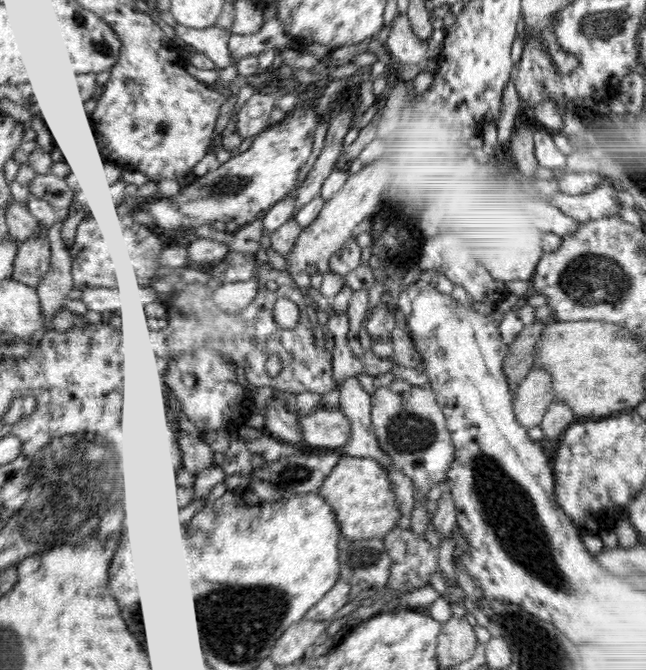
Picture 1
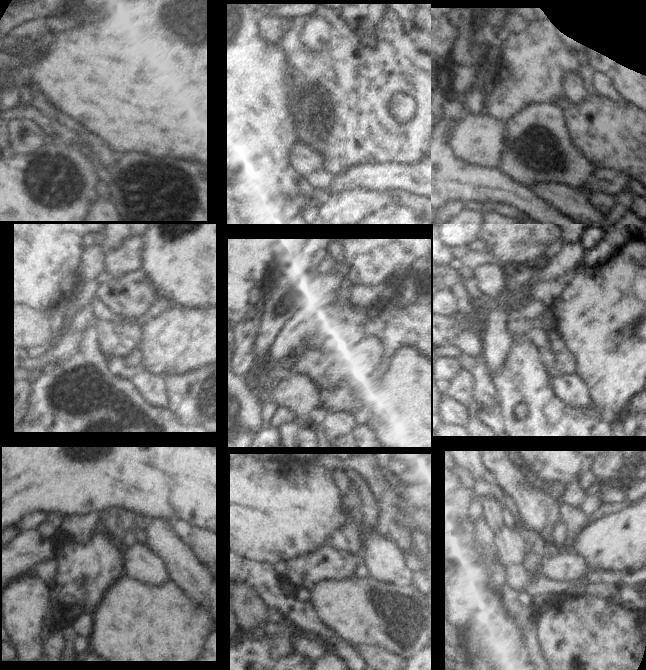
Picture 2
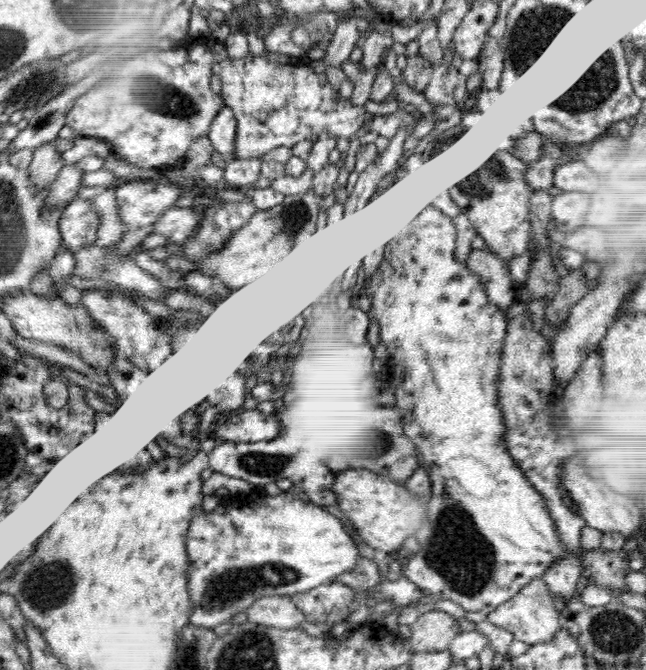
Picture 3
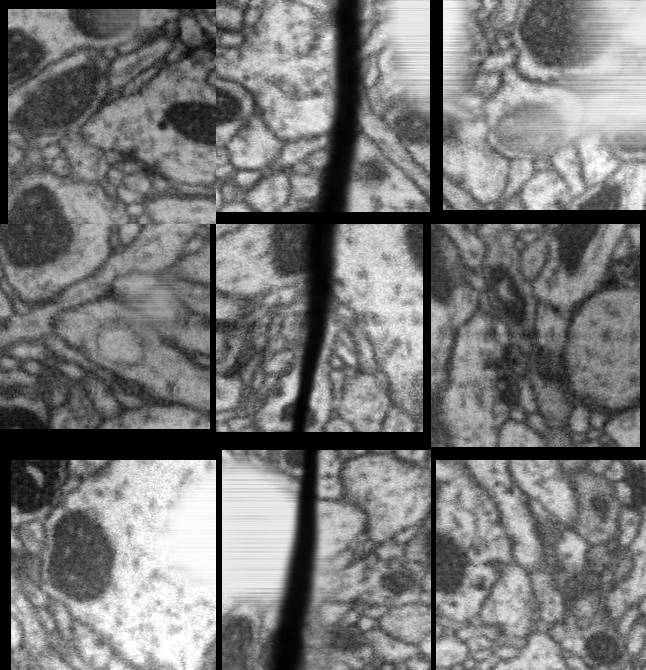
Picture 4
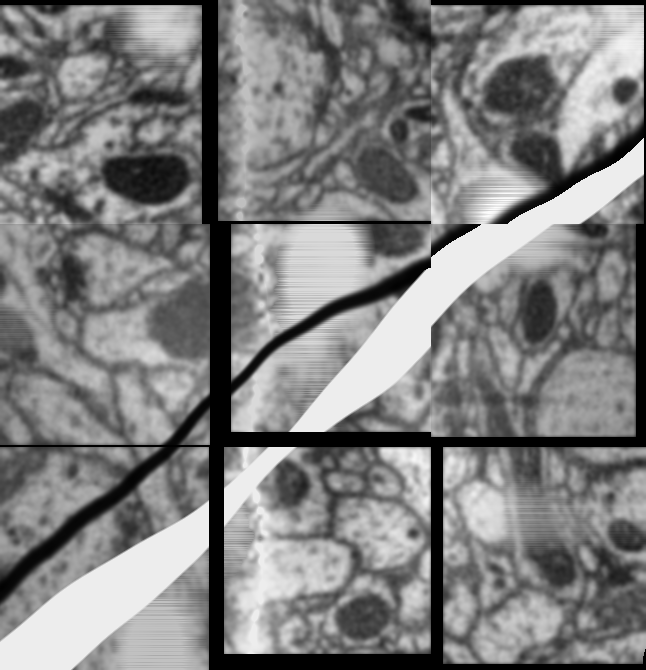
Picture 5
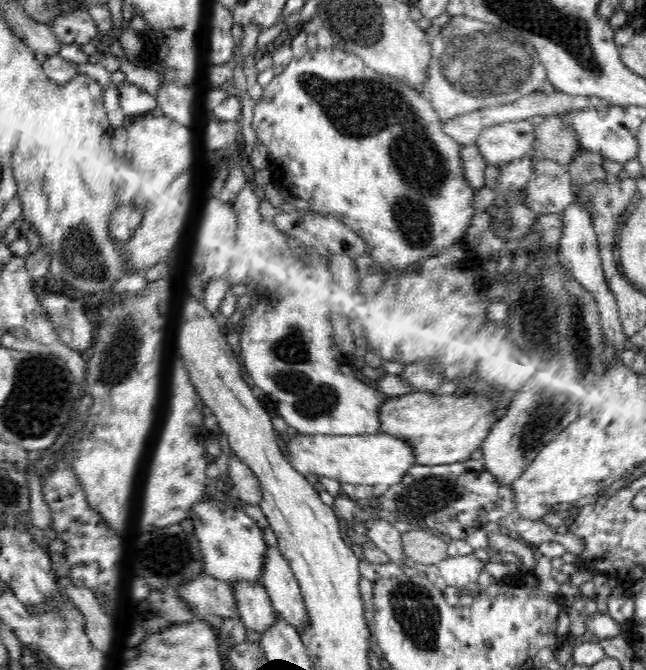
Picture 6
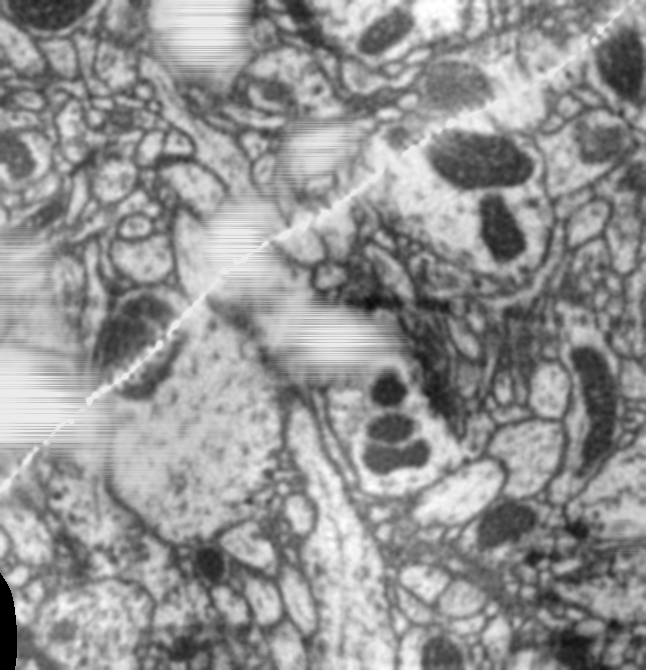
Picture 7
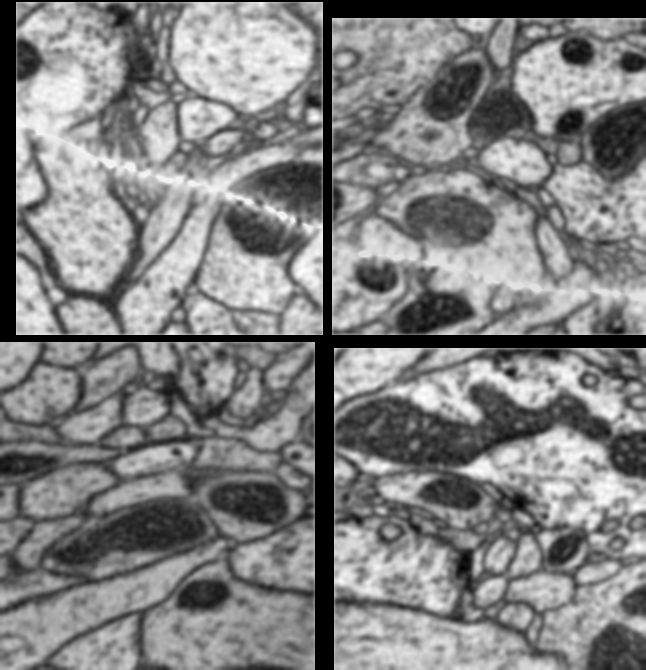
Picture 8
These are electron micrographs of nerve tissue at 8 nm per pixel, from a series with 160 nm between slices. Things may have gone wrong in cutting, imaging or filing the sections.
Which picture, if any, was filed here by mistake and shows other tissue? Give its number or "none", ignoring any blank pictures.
8

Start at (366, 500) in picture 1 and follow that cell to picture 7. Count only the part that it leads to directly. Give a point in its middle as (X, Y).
(533, 453)

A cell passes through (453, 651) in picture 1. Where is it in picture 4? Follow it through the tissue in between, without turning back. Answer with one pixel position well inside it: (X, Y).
(410, 623)

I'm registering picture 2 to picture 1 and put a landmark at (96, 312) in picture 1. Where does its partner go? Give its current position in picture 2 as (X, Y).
(449, 211)

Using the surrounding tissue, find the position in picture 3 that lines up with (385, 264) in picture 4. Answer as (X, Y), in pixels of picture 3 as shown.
(427, 300)

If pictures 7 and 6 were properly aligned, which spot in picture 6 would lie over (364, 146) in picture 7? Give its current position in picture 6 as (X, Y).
(270, 83)

